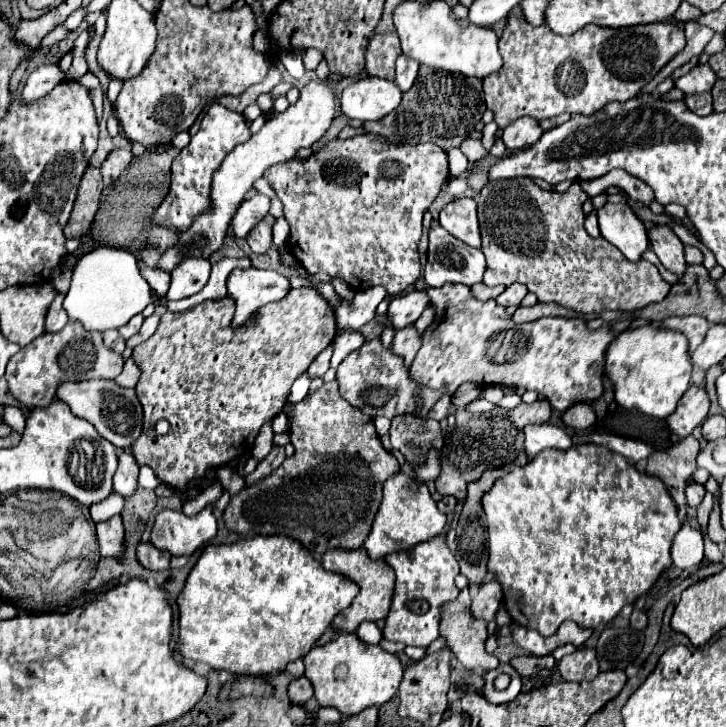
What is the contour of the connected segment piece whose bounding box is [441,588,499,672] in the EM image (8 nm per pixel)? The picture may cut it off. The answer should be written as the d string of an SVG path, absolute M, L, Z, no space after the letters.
M463 588L459 592L459 596L445 604L441 610L441 636L447 640L447 646L451 648L451 652L455 652L457 660L467 668L467 670L479 670L479 672L489 672L493 668L499 666L495 656L489 656L485 650L485 642L487 642L487 622L479 620L471 614L471 598L469 598L469 590Z

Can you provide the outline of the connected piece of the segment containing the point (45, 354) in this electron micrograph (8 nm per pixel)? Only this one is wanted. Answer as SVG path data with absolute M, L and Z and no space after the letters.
M69 322L55 334L41 334L21 348L7 364L5 378L11 394L29 408L45 408L55 400L55 388L61 382L77 382L91 378L117 378L123 370L123 356L105 348L99 332L87 332L83 324Z

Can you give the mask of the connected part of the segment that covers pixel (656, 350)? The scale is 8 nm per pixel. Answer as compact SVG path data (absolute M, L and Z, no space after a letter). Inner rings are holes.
M639 326L621 332L605 352L605 374L613 382L617 402L623 408L635 408L653 418L667 418L691 380L689 344L683 332L663 326Z

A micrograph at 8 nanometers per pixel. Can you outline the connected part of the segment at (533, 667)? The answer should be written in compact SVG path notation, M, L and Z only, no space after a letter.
M527 654L527 656L517 656L509 662L523 678L529 678L533 674L537 674L539 670L543 668L551 668L555 664L555 658L549 654L549 656L533 656L533 654Z

